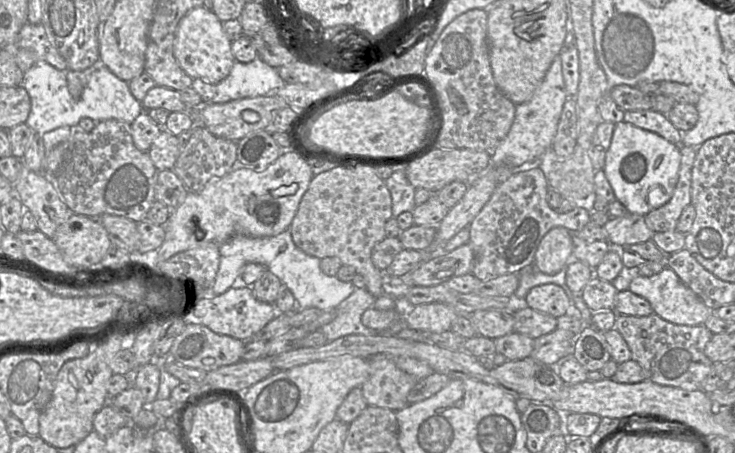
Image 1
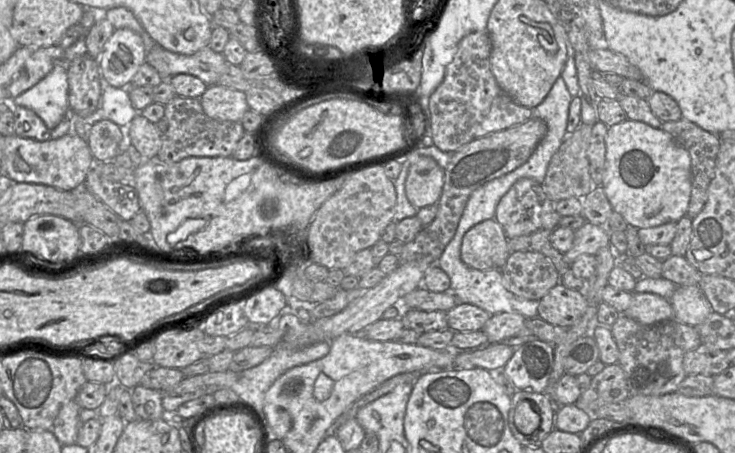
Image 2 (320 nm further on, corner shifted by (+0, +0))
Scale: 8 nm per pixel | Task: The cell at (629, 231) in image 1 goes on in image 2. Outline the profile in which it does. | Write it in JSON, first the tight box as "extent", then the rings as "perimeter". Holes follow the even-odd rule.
{"extent":[564,222,610,266],"perimeter":[[[590,222],[575,231],[571,249],[564,254],[564,259],[569,266],[580,255],[596,255],[604,247],[610,246],[610,232],[605,226],[598,226]]]}

